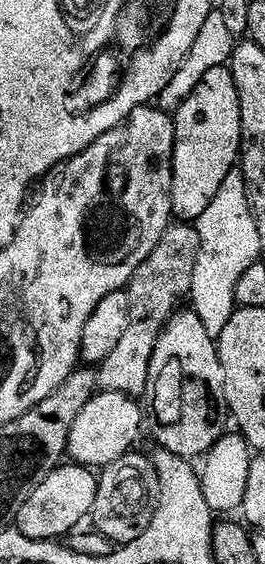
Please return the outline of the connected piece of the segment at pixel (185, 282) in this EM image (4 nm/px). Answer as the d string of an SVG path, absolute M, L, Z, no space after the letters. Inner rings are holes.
M173 225L159 241L155 253L135 273L127 288L133 312L129 314L129 328L123 333L123 341L100 364L99 379L110 391L124 392L128 396L140 397L150 390L149 370L157 342L175 314L177 299L188 300L199 261L200 237L196 226Z

